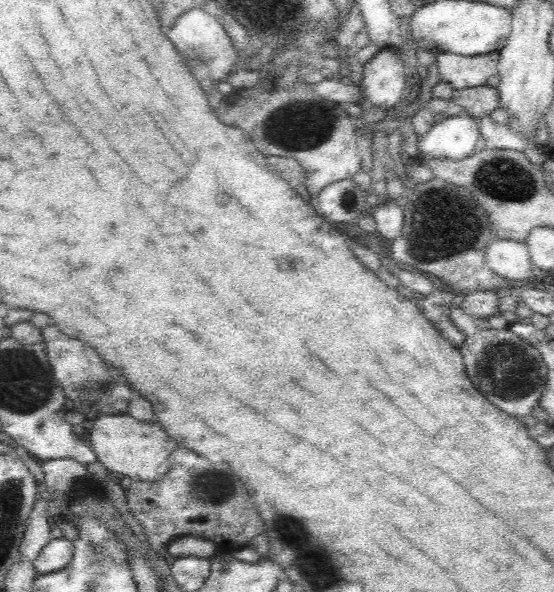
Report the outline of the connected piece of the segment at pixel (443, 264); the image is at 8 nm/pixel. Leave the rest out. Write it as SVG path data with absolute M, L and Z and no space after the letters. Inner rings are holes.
M433 177L426 183L416 182L403 203L404 225L401 236L388 247L390 258L401 267L433 275L451 284L455 293L501 289L502 277L485 264L484 250L492 239L493 226L488 212L479 208L469 190Z

